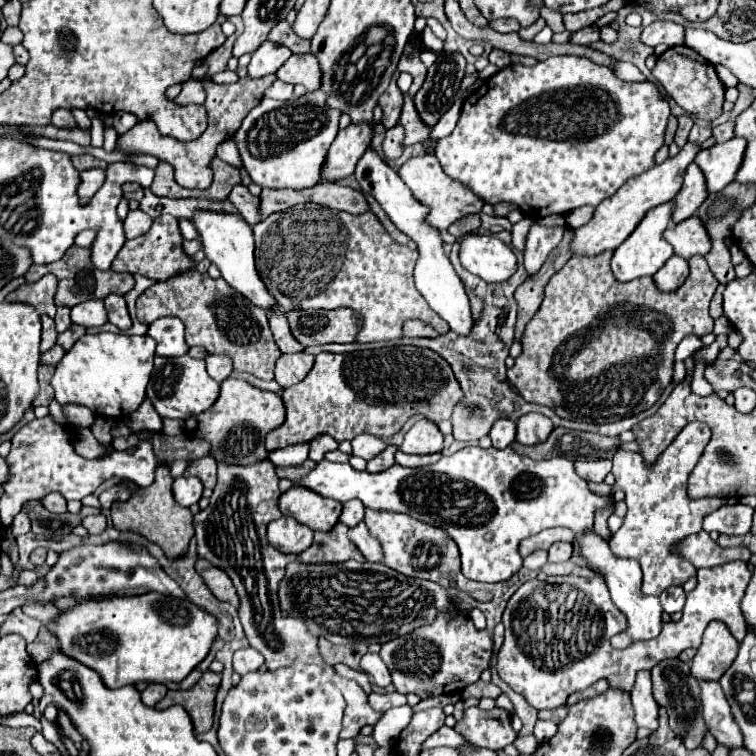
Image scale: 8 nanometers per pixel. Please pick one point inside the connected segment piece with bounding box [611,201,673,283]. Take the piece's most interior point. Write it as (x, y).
(645, 251)

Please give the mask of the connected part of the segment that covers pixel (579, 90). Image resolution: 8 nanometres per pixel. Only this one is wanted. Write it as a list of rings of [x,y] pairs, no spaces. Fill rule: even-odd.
[[[557,55],[557,57],[549,57],[549,59],[541,61],[541,63],[537,63],[535,67],[509,65],[505,69],[497,71],[487,81],[483,81],[483,85],[479,87],[479,95],[477,95],[477,89],[475,89],[465,99],[463,113],[461,113],[461,119],[459,119],[455,131],[449,137],[445,137],[445,139],[441,139],[437,143],[435,155],[437,155],[443,171],[451,179],[457,179],[463,185],[467,185],[485,203],[491,203],[491,205],[495,205],[499,201],[515,203],[515,205],[519,205],[519,209],[525,215],[533,215],[533,219],[543,219],[547,215],[563,215],[563,213],[569,213],[569,211],[573,211],[577,207],[583,207],[583,205],[597,207],[607,197],[613,197],[617,193],[617,189],[625,181],[629,181],[631,177],[637,177],[637,175],[645,173],[647,169],[651,169],[655,165],[655,153],[663,145],[663,135],[665,135],[667,119],[669,119],[669,103],[663,97],[659,97],[659,91],[657,91],[657,85],[655,83],[649,83],[649,81],[647,83],[621,81],[609,67],[595,65],[593,61],[589,61],[585,57],[575,57],[575,55],[561,55],[559,57]]]

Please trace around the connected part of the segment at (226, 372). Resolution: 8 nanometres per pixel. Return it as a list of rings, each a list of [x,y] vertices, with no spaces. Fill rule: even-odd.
[[[207,355],[205,361],[207,361],[207,373],[217,383],[227,379],[231,375],[231,371],[233,371],[233,361],[229,361],[225,355]]]

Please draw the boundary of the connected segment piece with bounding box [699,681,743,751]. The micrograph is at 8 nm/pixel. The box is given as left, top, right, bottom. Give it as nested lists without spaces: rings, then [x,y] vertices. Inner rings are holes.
[[[701,681],[701,701],[703,701],[703,717],[711,731],[711,735],[723,747],[737,749],[743,747],[741,729],[733,719],[729,703],[723,695],[723,689],[717,681]]]

